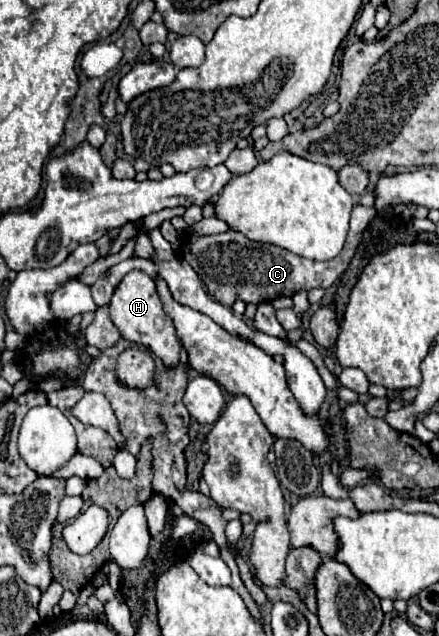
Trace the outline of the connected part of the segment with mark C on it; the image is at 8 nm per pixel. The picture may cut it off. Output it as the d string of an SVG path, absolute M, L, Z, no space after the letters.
M357 204L353 208L351 218L351 230L345 242L345 248L341 254L327 262L309 260L303 256L297 256L285 248L265 244L265 242L253 242L245 234L237 230L227 230L227 234L215 234L215 236L191 236L185 244L183 256L185 260L195 268L195 272L205 282L209 294L215 296L217 302L231 306L235 300L243 302L271 302L279 296L293 296L297 290L311 290L311 288L329 288L349 266L351 258L355 256L355 250L361 242L361 234L369 226L369 222L377 216L375 208L365 208Z

